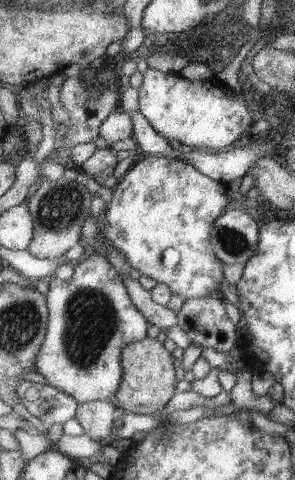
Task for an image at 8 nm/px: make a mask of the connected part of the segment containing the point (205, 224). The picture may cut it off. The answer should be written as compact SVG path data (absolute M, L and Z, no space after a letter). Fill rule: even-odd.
M140 155L113 190L113 198L99 222L96 242L86 247L85 251L104 251L104 245L111 243L125 254L131 268L156 283L166 284L172 294L183 300L205 295L221 297L218 286L224 280L223 263L213 252L209 231L213 220L223 213L227 204L225 187L181 159L171 159L165 155Z

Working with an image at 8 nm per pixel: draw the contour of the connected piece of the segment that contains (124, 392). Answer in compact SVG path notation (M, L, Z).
M145 337L124 348L122 354L124 365L124 381L119 390L113 396L113 402L117 408L121 407L125 413L151 414L165 406L165 402L173 396L175 386L175 374L173 374L173 358L159 344L157 339Z

